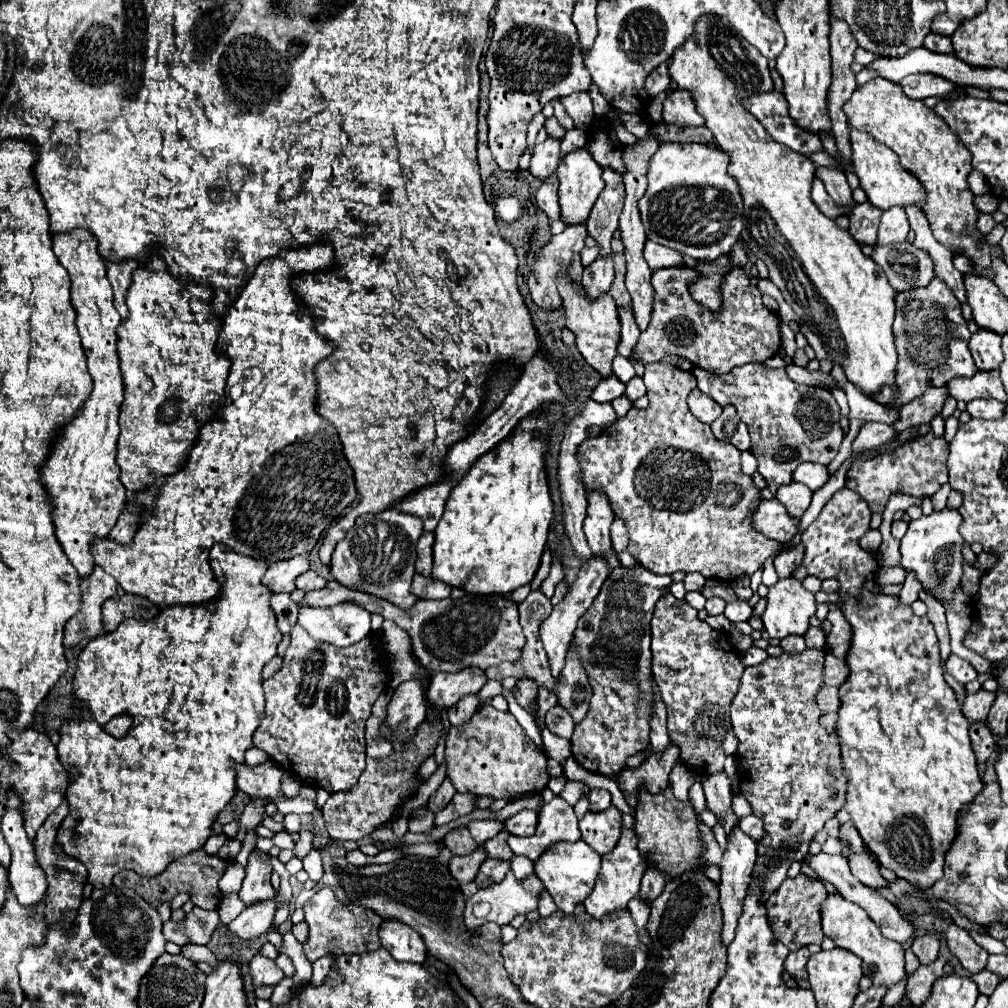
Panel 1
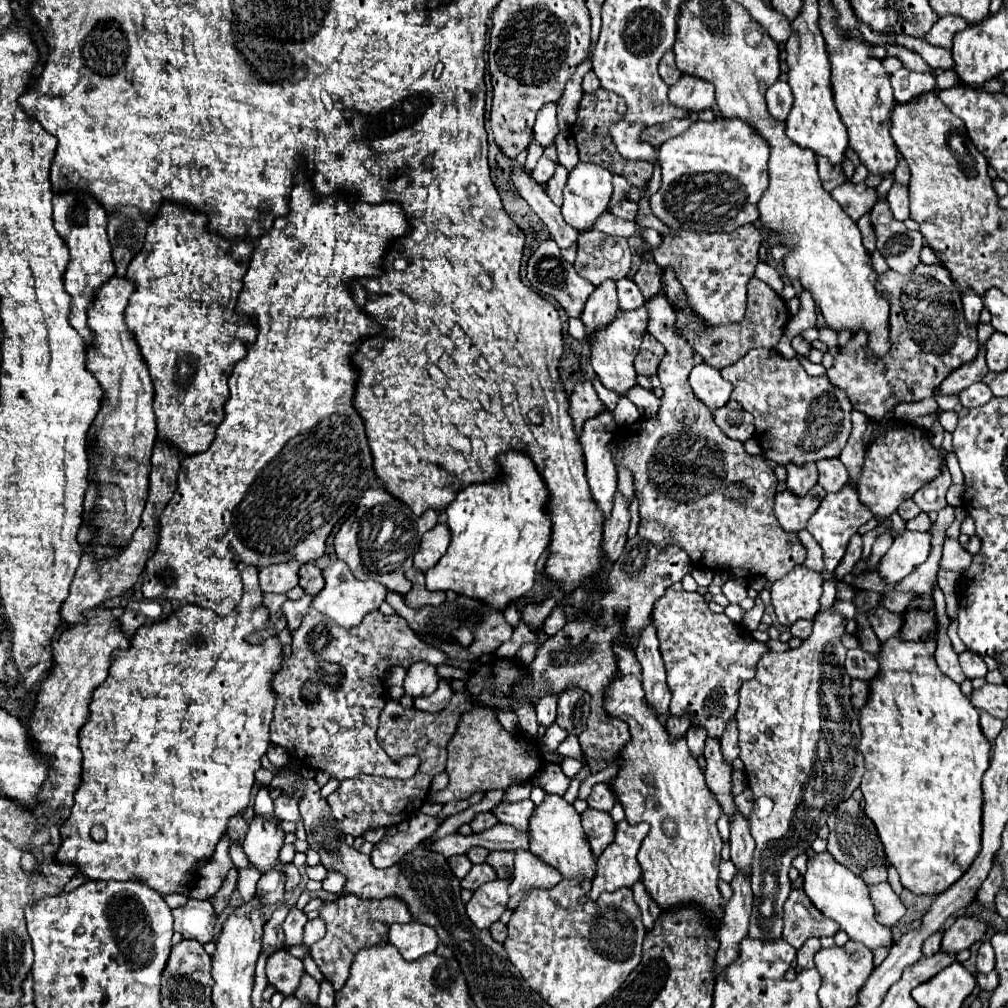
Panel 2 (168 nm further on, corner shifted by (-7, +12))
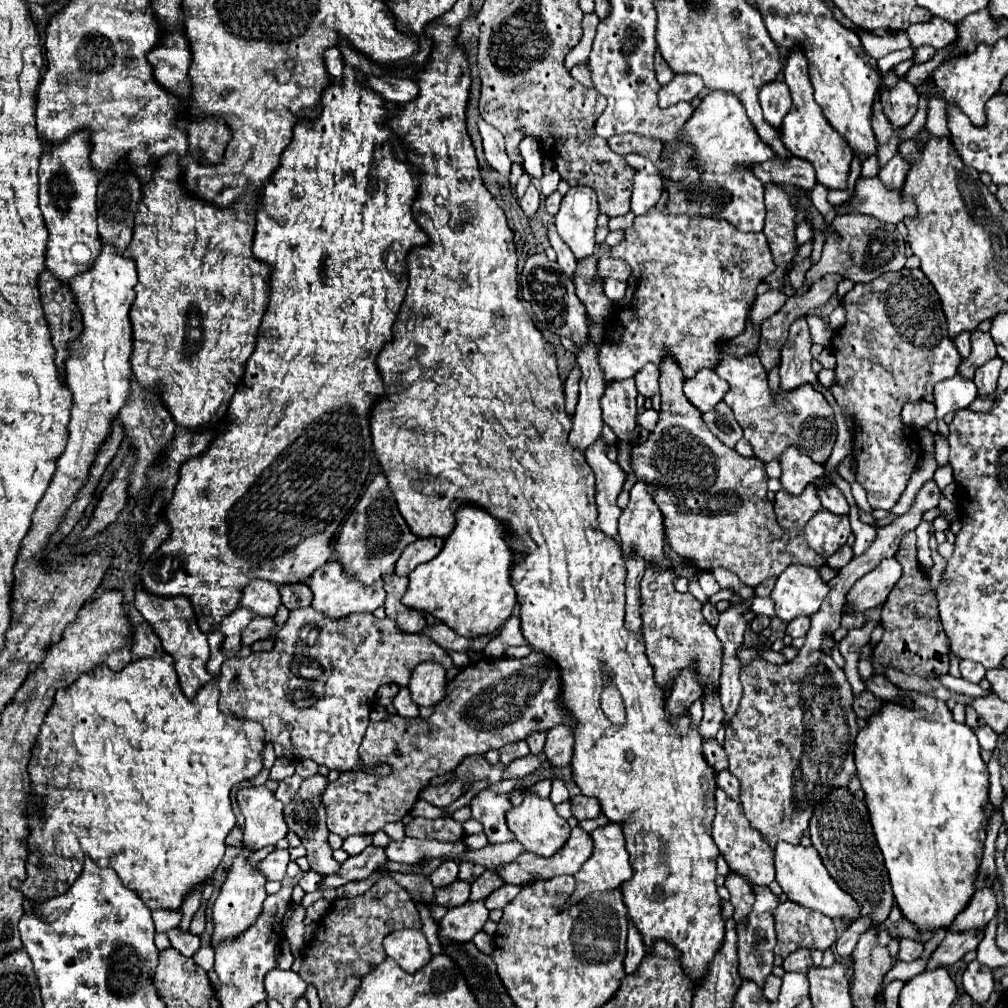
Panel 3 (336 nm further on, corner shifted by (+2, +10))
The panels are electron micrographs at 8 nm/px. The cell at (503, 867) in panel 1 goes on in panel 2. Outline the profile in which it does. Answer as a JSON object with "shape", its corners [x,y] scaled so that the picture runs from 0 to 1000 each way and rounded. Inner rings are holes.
{"shape":[[[473,857],[467,861],[467,865],[457,873],[457,881],[463,881],[467,885],[471,885],[477,877],[481,875],[487,875],[491,869],[489,869],[489,863],[483,861],[483,857]]]}

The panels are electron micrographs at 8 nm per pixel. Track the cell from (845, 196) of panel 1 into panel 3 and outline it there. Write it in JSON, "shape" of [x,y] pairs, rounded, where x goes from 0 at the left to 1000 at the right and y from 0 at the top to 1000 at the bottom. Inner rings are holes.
{"shape":[[[786,155],[780,163],[772,157],[760,159],[754,165],[748,165],[748,173],[758,183],[786,183],[798,188],[806,188],[810,185],[810,173],[802,159]]]}

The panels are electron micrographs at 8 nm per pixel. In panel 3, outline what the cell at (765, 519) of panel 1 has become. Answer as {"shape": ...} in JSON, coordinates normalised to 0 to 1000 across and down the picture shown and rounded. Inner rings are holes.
{"shape":[[[802,480],[800,486],[794,492],[784,492],[778,486],[770,490],[768,496],[768,508],[776,524],[792,524],[796,526],[800,518],[815,504],[813,494],[810,490],[810,482]]]}

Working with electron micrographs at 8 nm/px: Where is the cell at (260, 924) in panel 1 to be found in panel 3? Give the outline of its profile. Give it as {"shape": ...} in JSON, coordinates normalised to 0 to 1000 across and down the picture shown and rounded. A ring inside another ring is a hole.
{"shape":[[[274,841],[256,857],[256,863],[262,865],[264,873],[280,873],[284,869],[286,855],[288,855],[288,845]]]}

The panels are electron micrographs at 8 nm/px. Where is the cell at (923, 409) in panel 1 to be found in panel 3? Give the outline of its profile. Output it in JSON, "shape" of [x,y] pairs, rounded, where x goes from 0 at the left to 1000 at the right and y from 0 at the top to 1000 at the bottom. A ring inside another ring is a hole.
{"shape":[[[966,327],[964,333],[962,333],[962,341],[964,341],[964,349],[950,365],[950,371],[954,375],[958,375],[958,377],[964,377],[966,375],[966,367],[970,363],[974,363],[976,359],[980,359],[988,351],[988,343],[984,339],[984,333],[978,331],[978,329]]]}

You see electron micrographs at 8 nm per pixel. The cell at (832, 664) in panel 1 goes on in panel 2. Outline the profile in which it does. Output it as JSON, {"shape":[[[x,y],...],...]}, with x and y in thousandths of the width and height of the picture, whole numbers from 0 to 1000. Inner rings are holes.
{"shape":[[[848,643],[848,645],[840,647],[838,665],[842,667],[844,673],[862,677],[872,669],[872,657],[870,657],[870,653],[866,649],[862,649],[862,647],[854,645],[854,643]]]}

